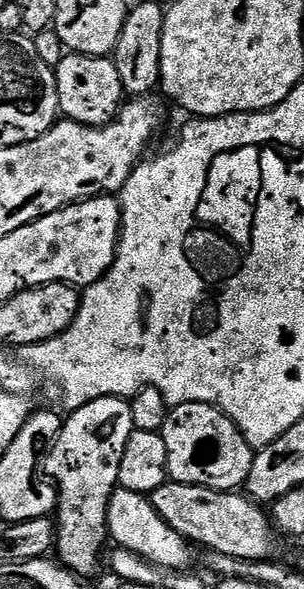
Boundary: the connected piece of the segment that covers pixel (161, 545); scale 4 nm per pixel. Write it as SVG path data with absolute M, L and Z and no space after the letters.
M118 488L112 493L110 508L108 509L108 530L110 538L117 547L130 550L150 560L155 566L164 566L168 570L193 569L197 551L193 543L179 534L162 518L154 508L151 497Z

